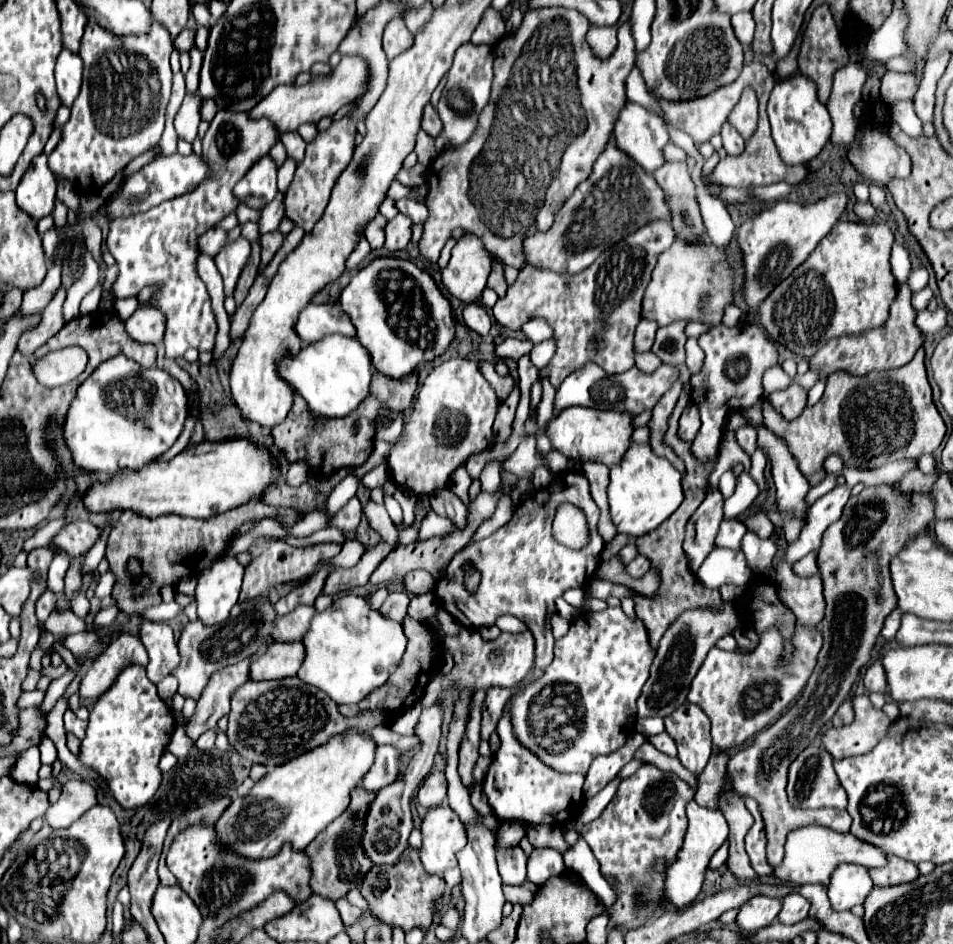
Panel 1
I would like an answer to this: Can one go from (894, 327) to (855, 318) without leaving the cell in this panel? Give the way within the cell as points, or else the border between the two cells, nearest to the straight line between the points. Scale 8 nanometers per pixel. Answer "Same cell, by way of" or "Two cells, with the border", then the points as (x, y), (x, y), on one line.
Two cells, with the border (809, 360), (828, 341), (836, 337), (859, 335), (868, 329), (883, 325), (889, 319), (890, 307), (896, 298), (898, 285)

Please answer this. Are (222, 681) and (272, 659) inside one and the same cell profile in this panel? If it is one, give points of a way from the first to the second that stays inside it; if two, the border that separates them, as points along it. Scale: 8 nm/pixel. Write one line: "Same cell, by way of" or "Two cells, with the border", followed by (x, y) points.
Two cells, with the border (249, 680), (251, 664), (255, 660), (258, 660), (267, 651), (267, 648), (271, 645), (271, 641)

